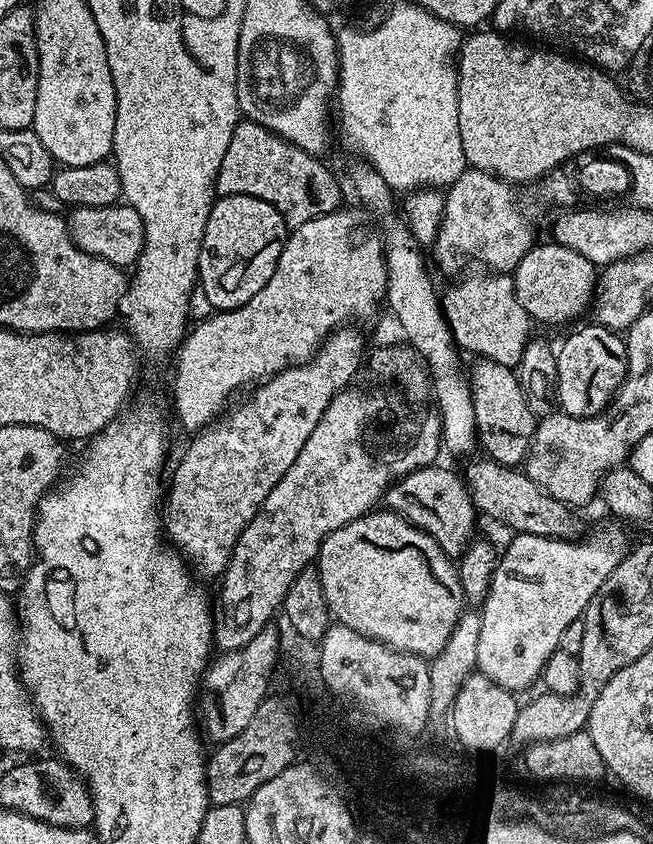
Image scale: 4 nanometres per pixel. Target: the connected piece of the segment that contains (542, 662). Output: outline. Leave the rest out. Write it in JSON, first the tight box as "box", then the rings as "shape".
{"box":[476,530,628,694],"shape":[[[604,530],[598,534],[592,535],[590,538],[576,540],[551,540],[550,538],[542,538],[534,534],[526,534],[525,532],[513,535],[513,540],[509,542],[508,549],[499,553],[496,561],[496,569],[494,570],[494,578],[490,582],[490,590],[486,594],[482,605],[482,631],[478,636],[478,658],[476,659],[476,667],[479,675],[490,678],[494,682],[498,682],[498,686],[502,686],[506,691],[513,694],[520,694],[523,688],[528,688],[532,683],[539,681],[544,675],[544,667],[550,658],[550,654],[554,654],[560,647],[560,639],[566,630],[566,626],[570,626],[570,622],[574,622],[583,617],[585,608],[589,606],[589,602],[593,600],[594,594],[601,588],[602,583],[615,570],[626,555],[628,545],[626,546],[626,538],[618,530]]]}

